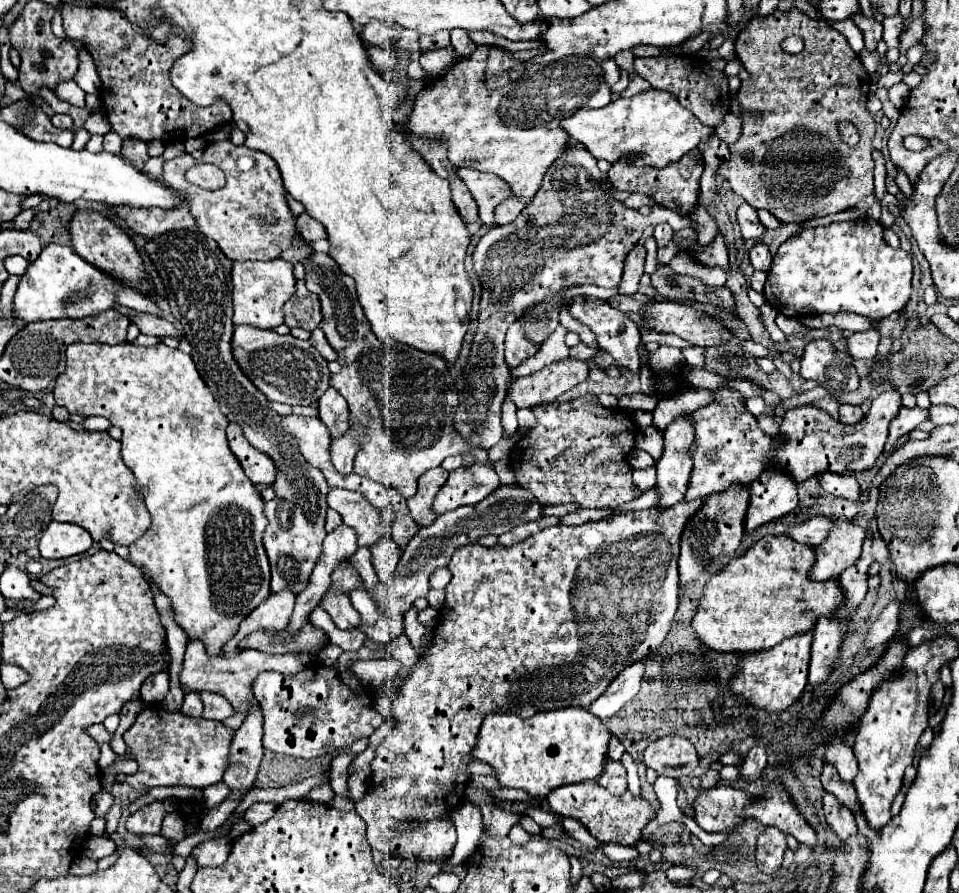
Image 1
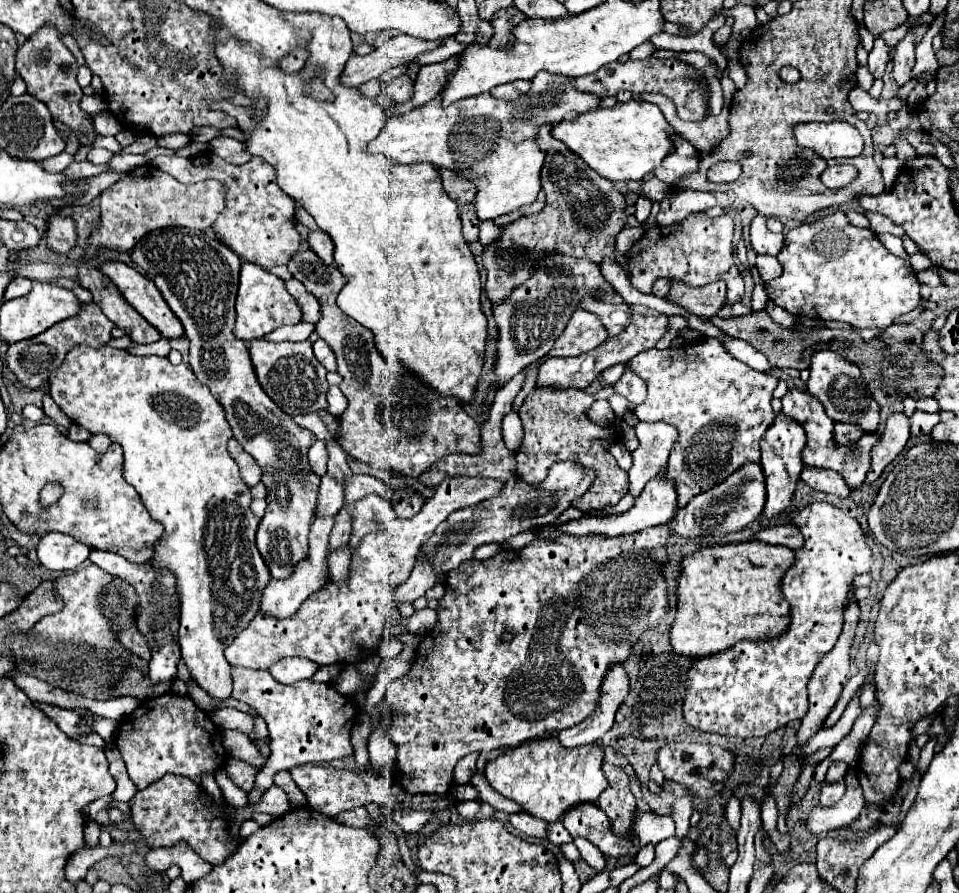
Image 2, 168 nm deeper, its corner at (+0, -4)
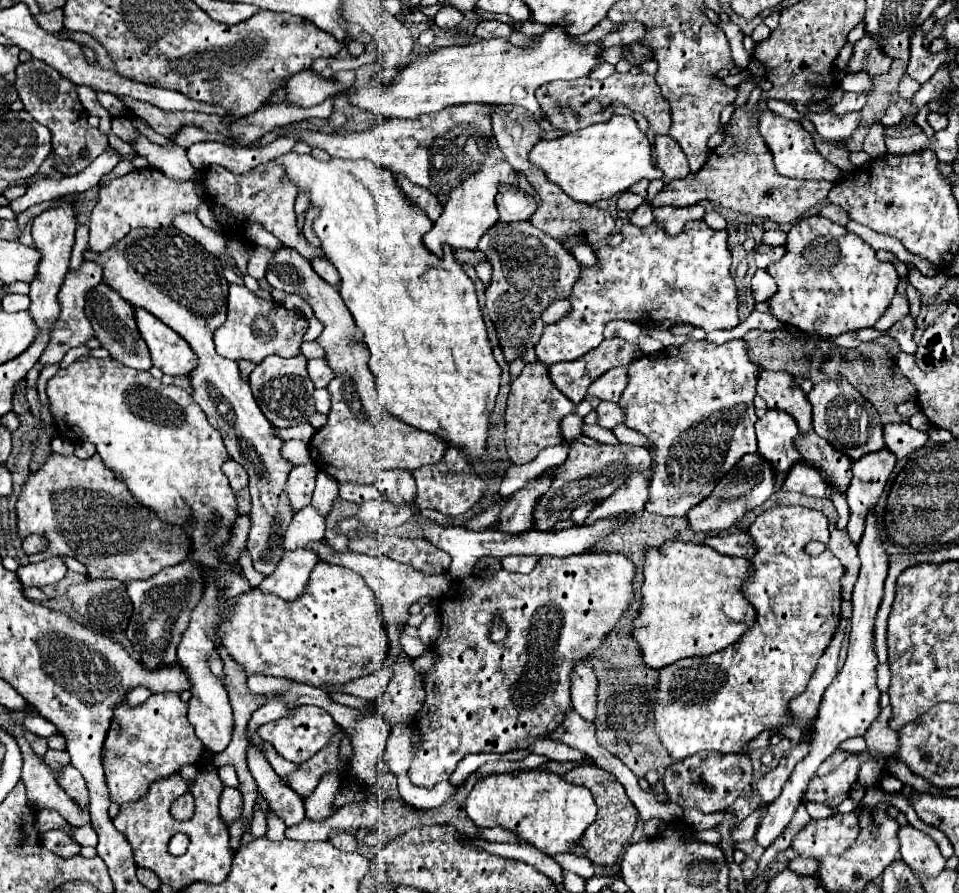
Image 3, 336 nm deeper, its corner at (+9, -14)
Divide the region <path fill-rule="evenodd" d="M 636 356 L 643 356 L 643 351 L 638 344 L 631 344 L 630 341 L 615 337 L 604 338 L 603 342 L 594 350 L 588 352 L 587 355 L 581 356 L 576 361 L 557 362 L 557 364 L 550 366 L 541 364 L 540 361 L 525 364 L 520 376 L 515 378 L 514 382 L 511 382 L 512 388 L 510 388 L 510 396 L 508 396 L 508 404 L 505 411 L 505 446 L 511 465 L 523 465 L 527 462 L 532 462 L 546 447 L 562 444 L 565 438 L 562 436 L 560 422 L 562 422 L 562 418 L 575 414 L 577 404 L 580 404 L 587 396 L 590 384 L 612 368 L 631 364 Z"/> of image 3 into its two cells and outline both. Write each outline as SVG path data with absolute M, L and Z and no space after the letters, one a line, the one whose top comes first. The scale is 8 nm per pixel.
M622 338L603 339L603 342L594 350L588 352L587 355L581 356L576 361L572 362L557 362L547 366L548 377L552 384L566 396L572 400L574 404L580 404L587 396L588 387L602 374L608 372L612 368L619 366L627 366L631 364L636 356L643 356L643 351L638 344L631 344L630 341L625 341Z
M540 361L525 364L520 376L511 384L505 411L505 446L511 465L523 465L532 462L546 447L564 442L560 422L562 418L575 414L577 404L552 384L547 365Z

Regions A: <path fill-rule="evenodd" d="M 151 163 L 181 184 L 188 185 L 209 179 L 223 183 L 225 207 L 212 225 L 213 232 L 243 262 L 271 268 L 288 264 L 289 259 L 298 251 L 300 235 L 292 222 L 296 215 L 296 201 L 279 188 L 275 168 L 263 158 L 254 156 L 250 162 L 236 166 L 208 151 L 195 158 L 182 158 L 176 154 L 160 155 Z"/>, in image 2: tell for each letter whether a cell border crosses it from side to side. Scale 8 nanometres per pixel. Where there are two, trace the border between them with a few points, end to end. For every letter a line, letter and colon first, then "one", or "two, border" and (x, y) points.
A: one

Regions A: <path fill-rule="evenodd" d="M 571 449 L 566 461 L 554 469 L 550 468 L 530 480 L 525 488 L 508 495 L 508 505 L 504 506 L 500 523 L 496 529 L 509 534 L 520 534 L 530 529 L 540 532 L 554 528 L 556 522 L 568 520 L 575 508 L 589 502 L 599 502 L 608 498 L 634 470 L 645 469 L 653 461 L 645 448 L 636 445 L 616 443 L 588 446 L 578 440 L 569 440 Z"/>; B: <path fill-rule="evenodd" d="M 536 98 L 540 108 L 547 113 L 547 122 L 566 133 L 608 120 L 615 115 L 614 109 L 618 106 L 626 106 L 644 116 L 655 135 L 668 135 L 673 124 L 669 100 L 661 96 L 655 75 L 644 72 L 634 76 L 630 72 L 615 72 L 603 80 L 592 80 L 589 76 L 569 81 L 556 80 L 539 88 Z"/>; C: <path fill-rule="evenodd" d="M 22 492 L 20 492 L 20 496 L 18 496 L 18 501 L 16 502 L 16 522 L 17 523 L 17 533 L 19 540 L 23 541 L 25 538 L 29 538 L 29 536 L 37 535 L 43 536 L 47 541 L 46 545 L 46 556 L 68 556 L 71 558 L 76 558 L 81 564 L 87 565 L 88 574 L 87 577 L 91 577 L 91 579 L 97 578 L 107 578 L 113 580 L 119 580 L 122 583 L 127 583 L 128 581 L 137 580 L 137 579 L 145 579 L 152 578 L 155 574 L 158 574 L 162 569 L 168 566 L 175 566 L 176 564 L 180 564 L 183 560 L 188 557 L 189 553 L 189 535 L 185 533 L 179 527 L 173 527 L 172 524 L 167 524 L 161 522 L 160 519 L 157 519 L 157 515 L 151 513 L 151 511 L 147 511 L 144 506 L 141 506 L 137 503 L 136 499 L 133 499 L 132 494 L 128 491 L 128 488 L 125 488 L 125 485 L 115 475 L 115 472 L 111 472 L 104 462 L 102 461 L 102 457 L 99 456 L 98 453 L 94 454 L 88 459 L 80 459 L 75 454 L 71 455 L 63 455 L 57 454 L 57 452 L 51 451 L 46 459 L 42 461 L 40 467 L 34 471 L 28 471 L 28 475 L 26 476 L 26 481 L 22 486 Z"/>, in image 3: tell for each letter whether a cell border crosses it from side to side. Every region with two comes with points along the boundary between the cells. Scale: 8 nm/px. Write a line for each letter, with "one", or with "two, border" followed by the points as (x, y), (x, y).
A: two, border (553, 469), (550, 475), (549, 488), (533, 505), (531, 512), (533, 528)
B: one
C: one

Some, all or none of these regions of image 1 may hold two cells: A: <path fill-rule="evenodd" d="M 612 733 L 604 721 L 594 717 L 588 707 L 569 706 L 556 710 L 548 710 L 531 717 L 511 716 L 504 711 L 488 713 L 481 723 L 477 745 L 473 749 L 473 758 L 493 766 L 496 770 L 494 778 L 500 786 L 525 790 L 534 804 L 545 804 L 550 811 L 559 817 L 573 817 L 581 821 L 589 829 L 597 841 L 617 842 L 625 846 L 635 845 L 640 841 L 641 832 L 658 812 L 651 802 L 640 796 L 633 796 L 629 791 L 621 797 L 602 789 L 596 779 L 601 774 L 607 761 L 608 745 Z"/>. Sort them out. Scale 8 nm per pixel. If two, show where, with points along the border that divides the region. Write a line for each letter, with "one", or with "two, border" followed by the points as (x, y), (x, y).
A: two, border (595, 780), (583, 780), (560, 785), (544, 801)

